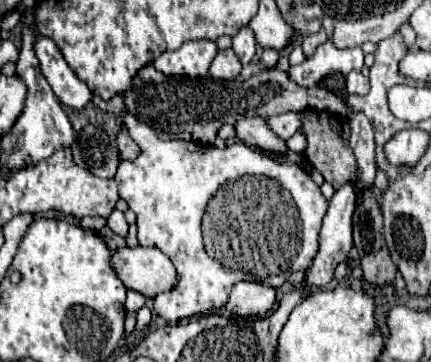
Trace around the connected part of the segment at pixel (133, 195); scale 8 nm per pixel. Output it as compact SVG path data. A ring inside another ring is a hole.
M128 112L122 114L120 120L128 126L134 142L142 148L142 154L136 160L124 160L116 172L114 180L118 182L120 198L128 204L130 210L136 212L140 246L156 246L162 250L174 262L180 276L178 288L154 298L154 312L160 318L166 322L176 322L194 314L220 310L228 302L230 288L238 280L238 274L226 270L220 260L208 256L202 240L202 216L208 200L230 178L242 178L246 174L268 176L290 192L300 212L300 230L290 230L290 234L294 234L290 236L290 242L274 242L268 248L270 256L262 256L258 282L278 288L288 280L292 272L306 270L310 266L310 260L318 250L318 230L328 210L328 202L322 196L320 186L316 186L304 168L242 142L226 146L224 150L184 140L164 142L158 138L154 128L138 122Z

